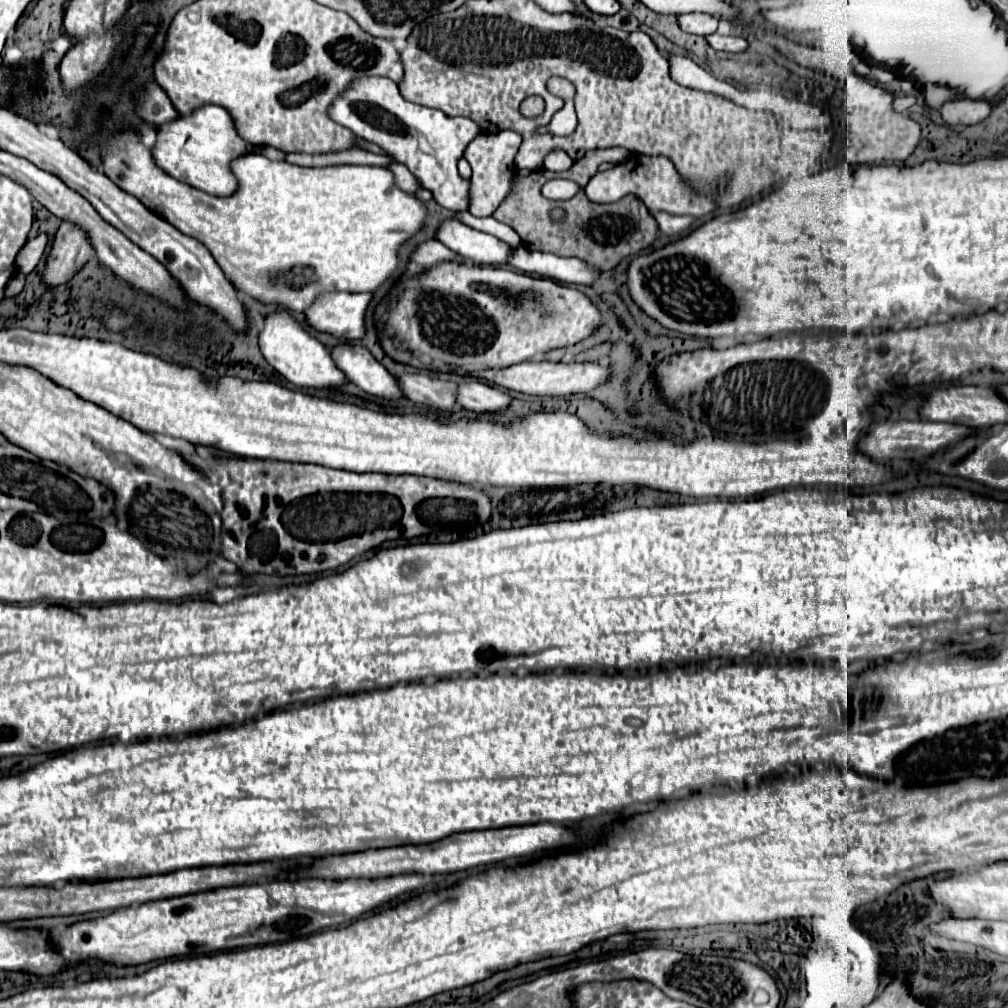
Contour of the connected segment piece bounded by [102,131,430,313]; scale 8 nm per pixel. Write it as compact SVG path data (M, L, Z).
M122 131L102 147L104 173L126 193L134 195L152 213L164 217L182 233L198 239L212 253L226 277L244 293L262 303L278 303L302 313L322 293L376 291L399 274L400 247L422 231L428 219L426 203L396 185L394 173L370 165L298 167L250 153L232 163L240 189L230 197L214 197L164 173L134 131Z

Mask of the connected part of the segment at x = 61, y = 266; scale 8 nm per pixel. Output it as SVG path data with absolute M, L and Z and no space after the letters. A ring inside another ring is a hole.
M62 221L52 241L52 253L46 263L44 281L52 287L72 279L72 275L94 255L86 231L70 221Z

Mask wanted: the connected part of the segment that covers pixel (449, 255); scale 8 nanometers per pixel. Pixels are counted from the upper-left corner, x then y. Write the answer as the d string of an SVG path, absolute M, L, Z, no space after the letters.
M428 241L424 245L420 245L416 249L416 253L412 255L412 261L410 261L410 273L416 275L416 273L424 273L426 269L430 267L436 267L440 263L446 263L446 261L462 261L460 255L456 255L454 251L450 251L446 245L442 245L440 241Z

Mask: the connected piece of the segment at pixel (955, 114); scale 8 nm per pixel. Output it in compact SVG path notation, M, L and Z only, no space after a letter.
M954 99L940 107L942 121L946 125L976 125L990 115L992 105L984 99Z

